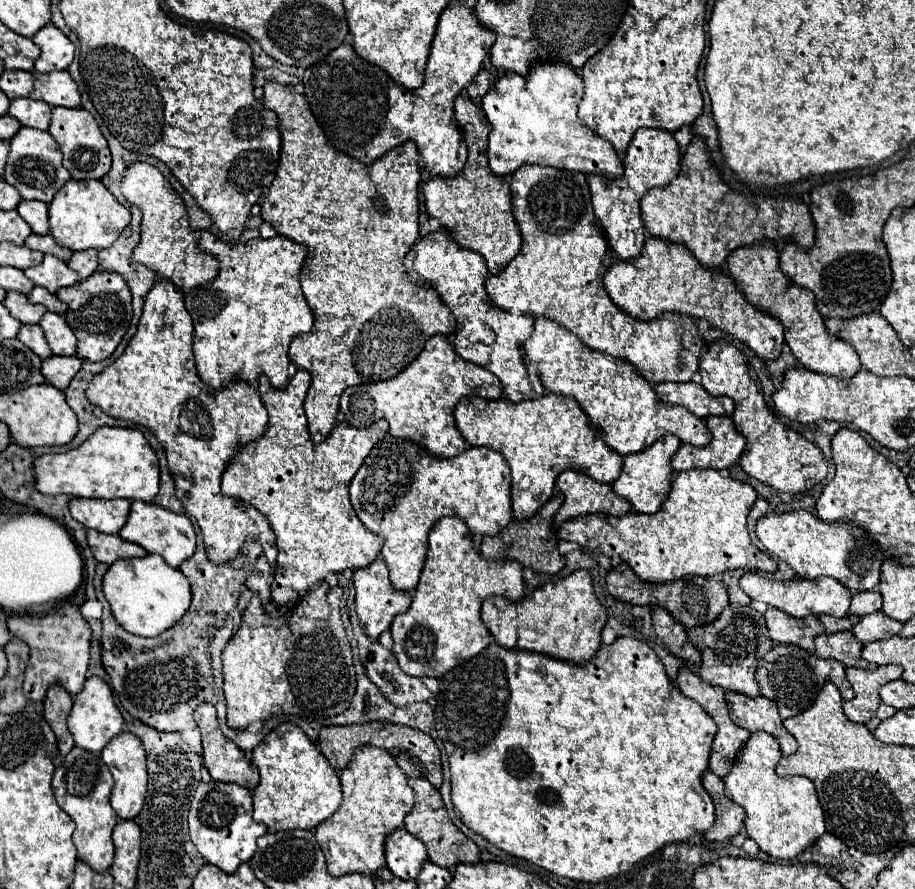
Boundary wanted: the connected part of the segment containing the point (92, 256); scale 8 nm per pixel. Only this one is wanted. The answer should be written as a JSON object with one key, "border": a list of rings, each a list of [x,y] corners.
{"border":[[[80,250],[80,252],[74,252],[68,266],[80,276],[80,280],[88,278],[92,272],[96,272],[96,266],[98,266],[98,254],[96,250]]]}

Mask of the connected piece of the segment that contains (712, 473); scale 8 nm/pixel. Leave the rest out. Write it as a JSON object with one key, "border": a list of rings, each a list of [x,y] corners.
{"border":[[[688,470],[680,472],[672,480],[670,494],[662,508],[656,514],[624,514],[624,516],[604,516],[604,514],[592,514],[586,518],[568,520],[558,528],[560,540],[578,542],[582,548],[600,550],[608,558],[620,556],[622,562],[626,562],[634,574],[644,582],[672,582],[680,580],[684,576],[716,576],[728,570],[746,568],[756,572],[776,572],[776,562],[762,550],[754,548],[750,542],[748,530],[746,530],[746,518],[756,502],[756,492],[750,484],[738,482],[730,476],[722,476],[718,470]]]}

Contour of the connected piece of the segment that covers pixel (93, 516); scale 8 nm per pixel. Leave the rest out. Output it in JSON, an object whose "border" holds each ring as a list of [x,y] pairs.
{"border":[[[72,498],[70,514],[74,520],[84,524],[86,528],[100,530],[104,534],[118,534],[126,524],[130,510],[130,500],[114,498],[114,500],[94,500],[94,498]]]}

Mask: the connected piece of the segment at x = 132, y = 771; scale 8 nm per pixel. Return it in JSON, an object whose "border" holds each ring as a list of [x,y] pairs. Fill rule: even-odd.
{"border":[[[122,732],[116,738],[112,738],[106,748],[102,750],[102,760],[110,768],[114,776],[114,788],[110,796],[110,804],[120,820],[132,820],[140,814],[146,798],[146,754],[142,748],[142,742],[138,736],[130,732]]]}

